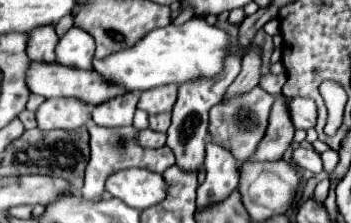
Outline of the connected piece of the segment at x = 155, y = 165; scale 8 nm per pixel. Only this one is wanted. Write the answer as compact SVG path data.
M89 123L89 145L91 145L91 161L87 165L85 171L85 185L81 189L85 199L91 201L99 201L101 199L101 191L103 191L103 181L107 179L107 175L121 171L121 169L129 169L129 167L141 167L141 169L149 169L153 173L163 173L167 167L171 167L175 163L175 157L171 155L169 147L161 147L161 149L145 149L139 145L137 135L139 131L133 125L127 127L99 127L95 123Z

